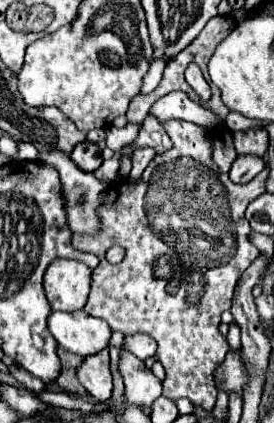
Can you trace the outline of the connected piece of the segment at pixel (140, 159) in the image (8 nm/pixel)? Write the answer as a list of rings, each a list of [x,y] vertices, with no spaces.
[[[150,147],[138,149],[138,151],[132,153],[132,171],[130,171],[130,177],[128,177],[132,183],[134,183],[136,179],[140,179],[140,175],[142,175],[144,169],[148,167],[148,163],[154,159],[154,155],[156,155],[156,151],[150,149]]]

